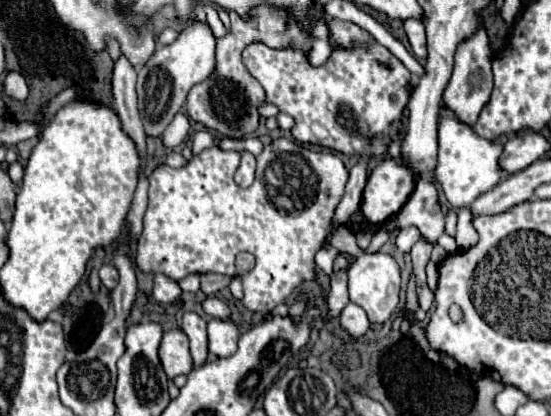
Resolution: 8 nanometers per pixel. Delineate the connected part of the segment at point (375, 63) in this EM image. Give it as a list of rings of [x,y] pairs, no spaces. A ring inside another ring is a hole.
[[[331,18],[329,26],[331,38],[335,42],[359,42],[359,50],[333,50],[329,60],[321,66],[313,66],[303,50],[297,48],[269,48],[263,42],[253,42],[243,50],[243,64],[247,66],[249,74],[263,86],[265,90],[265,102],[275,104],[281,112],[293,116],[295,126],[291,128],[291,134],[301,144],[317,144],[335,152],[341,152],[345,156],[359,156],[359,154],[371,154],[375,158],[381,158],[387,154],[387,142],[391,142],[391,122],[403,122],[405,108],[407,108],[407,82],[411,82],[411,72],[395,58],[385,46],[375,42],[367,30],[353,22],[343,22]]]

